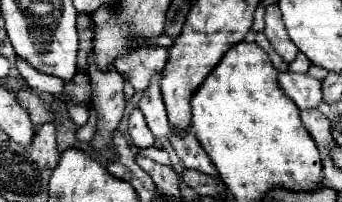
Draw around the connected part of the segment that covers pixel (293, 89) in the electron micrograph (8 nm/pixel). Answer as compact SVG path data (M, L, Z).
M280 73L278 75L280 87L284 93L298 105L298 109L316 109L322 99L322 81L310 75L298 73Z

